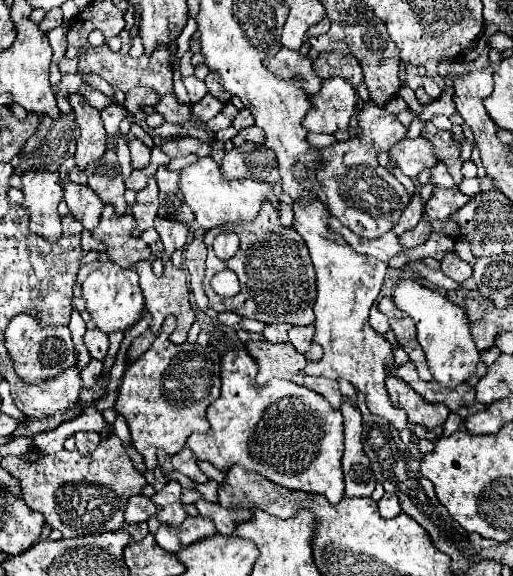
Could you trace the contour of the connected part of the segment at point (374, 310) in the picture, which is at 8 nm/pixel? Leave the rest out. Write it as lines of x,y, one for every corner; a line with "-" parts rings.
377,303
371,307
369,323
371,323
371,327
373,327
377,333
387,333
387,331
389,331
389,319
385,319
385,315
381,315

